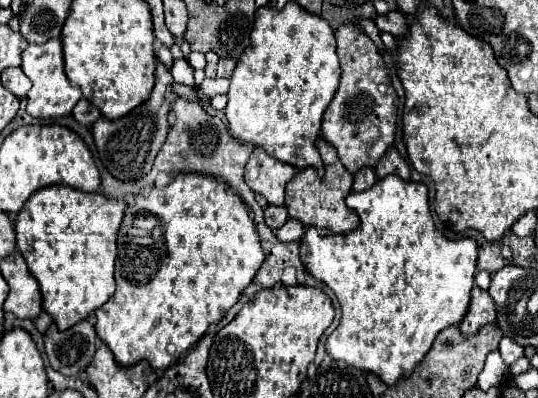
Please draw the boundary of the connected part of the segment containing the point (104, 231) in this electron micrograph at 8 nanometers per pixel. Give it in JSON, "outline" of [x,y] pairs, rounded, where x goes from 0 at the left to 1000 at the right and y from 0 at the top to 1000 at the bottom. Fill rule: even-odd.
{"outline":[[[100,465],[59,485],[45,510],[30,550],[30,611],[56,666],[56,686],[67,696],[78,736],[78,771],[97,791],[108,827],[130,827],[160,802],[212,736],[212,656],[216,656],[216,585],[227,555],[234,515],[204,500],[190,485],[156,485],[149,475],[126,475],[123,465]]]}

